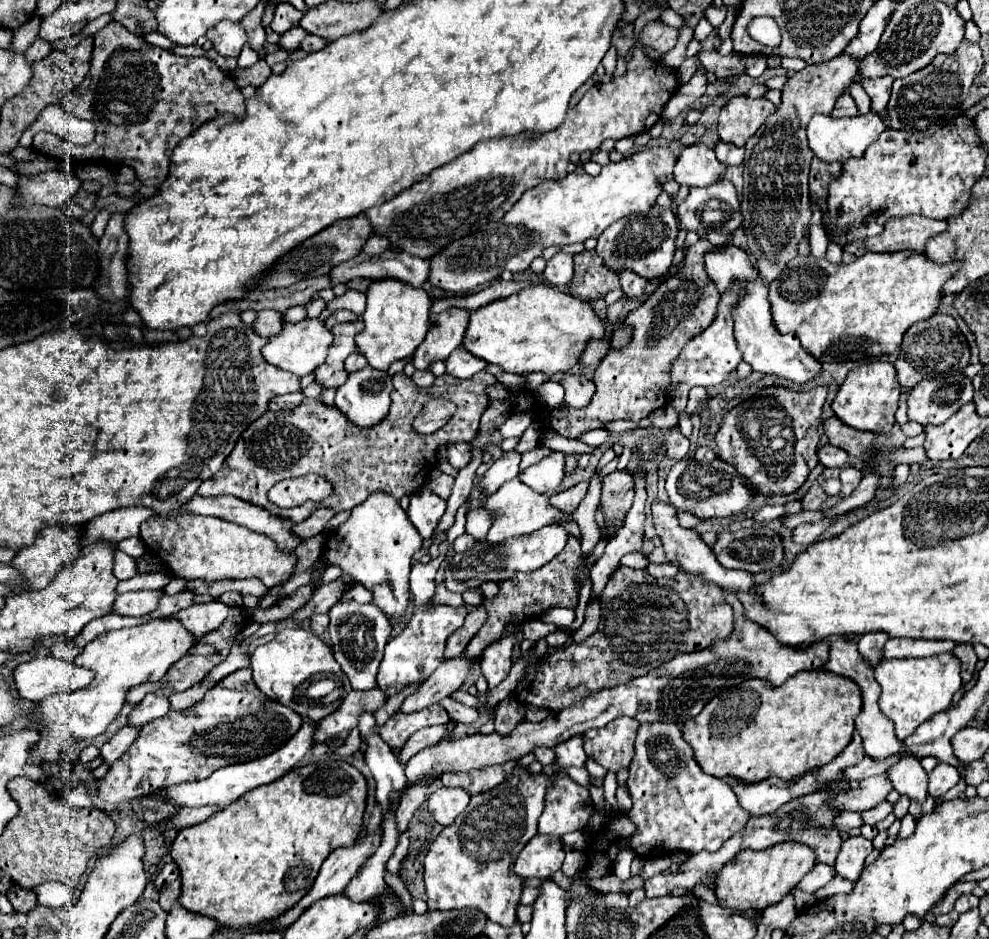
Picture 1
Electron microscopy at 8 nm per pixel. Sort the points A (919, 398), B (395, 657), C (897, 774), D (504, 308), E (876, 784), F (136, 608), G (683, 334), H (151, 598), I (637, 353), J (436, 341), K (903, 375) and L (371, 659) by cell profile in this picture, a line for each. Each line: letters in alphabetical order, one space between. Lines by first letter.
A
B
C
D
E
F H
G I
J
K
L

